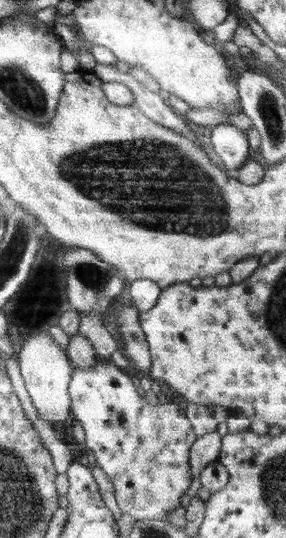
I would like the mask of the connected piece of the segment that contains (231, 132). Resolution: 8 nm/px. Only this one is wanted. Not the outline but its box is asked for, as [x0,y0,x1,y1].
[209,124,248,176]

